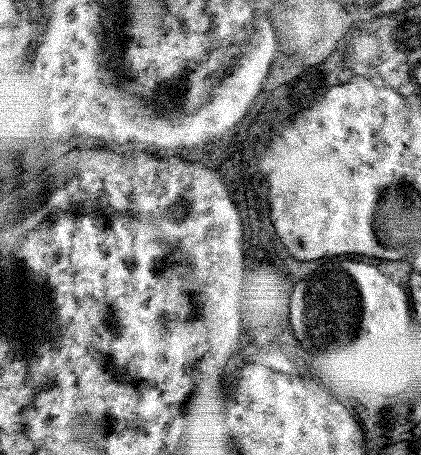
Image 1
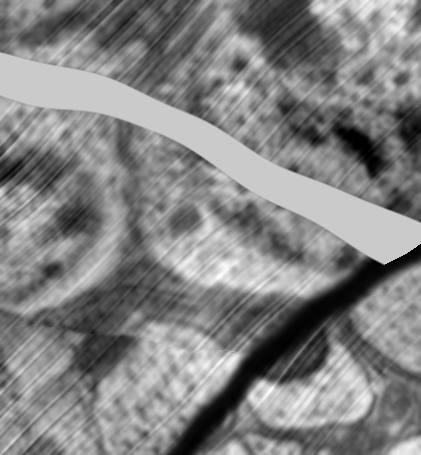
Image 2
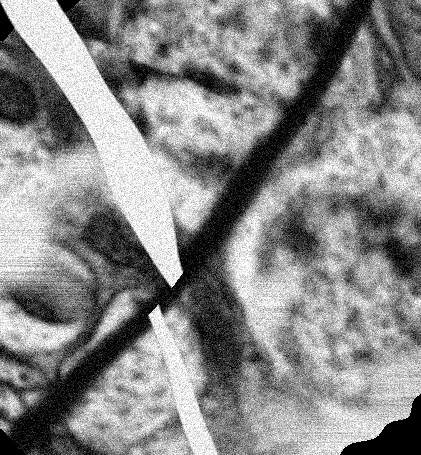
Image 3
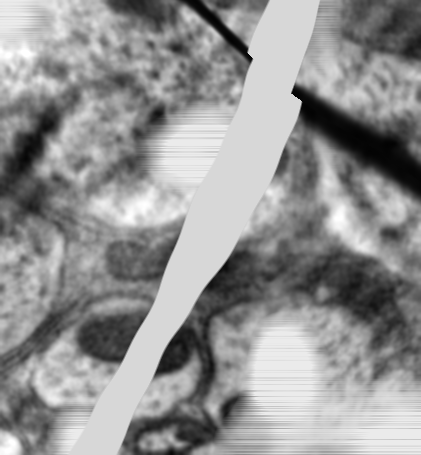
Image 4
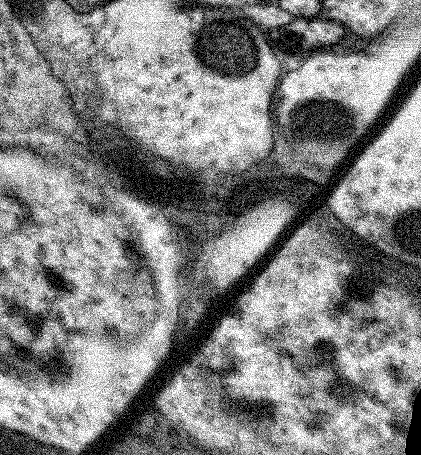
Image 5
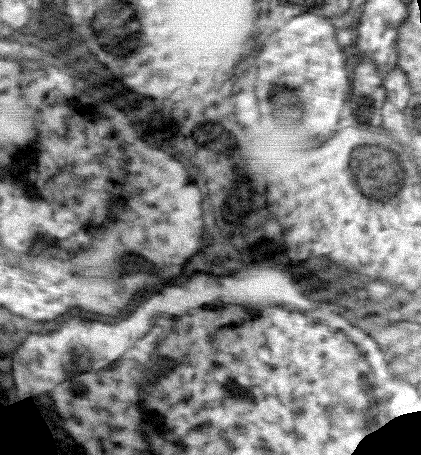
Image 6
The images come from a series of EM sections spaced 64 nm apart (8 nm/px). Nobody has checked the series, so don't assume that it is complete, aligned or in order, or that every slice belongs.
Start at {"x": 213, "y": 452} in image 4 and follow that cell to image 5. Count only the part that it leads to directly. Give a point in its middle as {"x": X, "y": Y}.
{"x": 266, "y": 17}

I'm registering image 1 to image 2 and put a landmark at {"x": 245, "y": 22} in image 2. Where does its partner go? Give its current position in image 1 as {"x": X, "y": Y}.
{"x": 17, "y": 264}

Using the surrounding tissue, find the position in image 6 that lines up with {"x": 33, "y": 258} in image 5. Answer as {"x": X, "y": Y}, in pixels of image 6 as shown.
{"x": 265, "y": 408}

